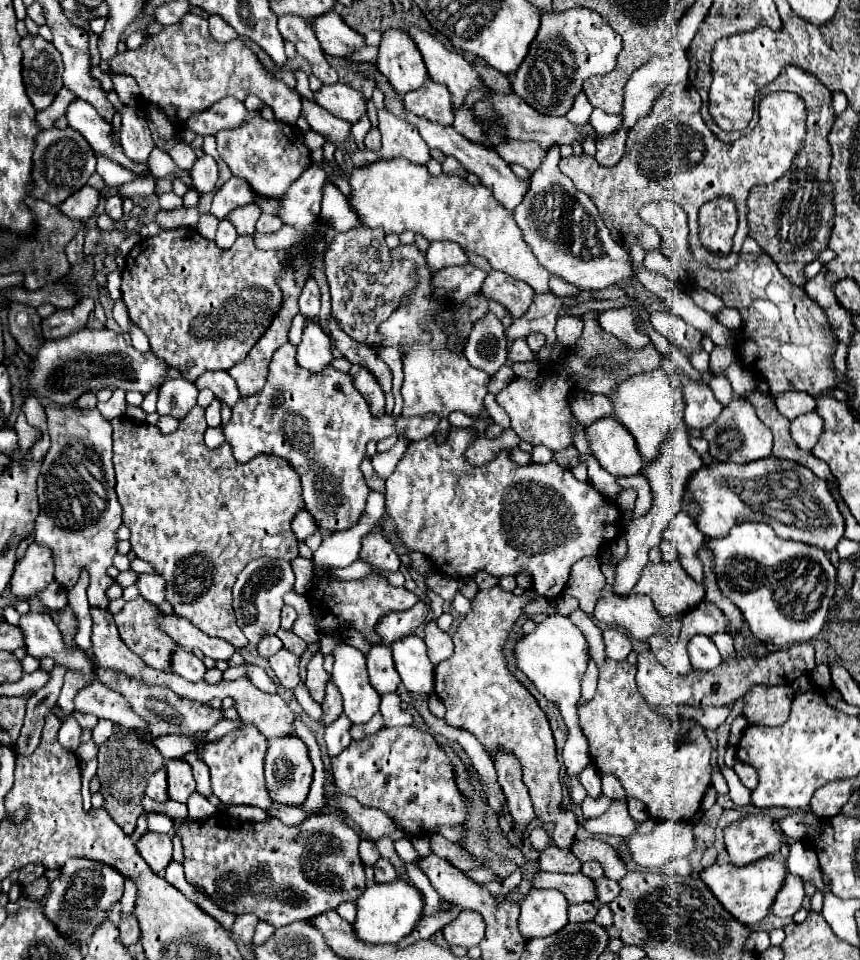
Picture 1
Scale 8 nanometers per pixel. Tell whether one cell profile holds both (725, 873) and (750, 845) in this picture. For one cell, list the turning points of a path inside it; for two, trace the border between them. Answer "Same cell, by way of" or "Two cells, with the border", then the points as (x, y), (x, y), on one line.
Two cells, with the border (728, 861), (735, 866), (748, 866), (755, 862), (755, 860), (779, 853)

